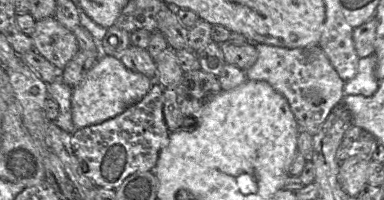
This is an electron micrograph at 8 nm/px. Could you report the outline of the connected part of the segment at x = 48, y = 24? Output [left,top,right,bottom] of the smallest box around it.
[30,16,79,71]

